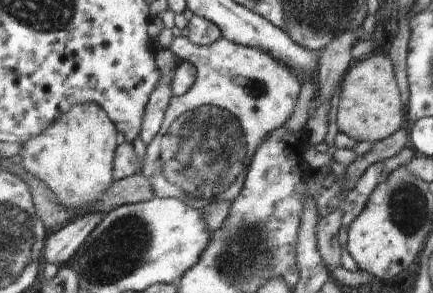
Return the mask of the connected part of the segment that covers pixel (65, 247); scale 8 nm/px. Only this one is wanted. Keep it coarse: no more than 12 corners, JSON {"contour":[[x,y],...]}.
{"contour":[[90,212],[49,232],[41,265],[61,267],[101,222]]}

